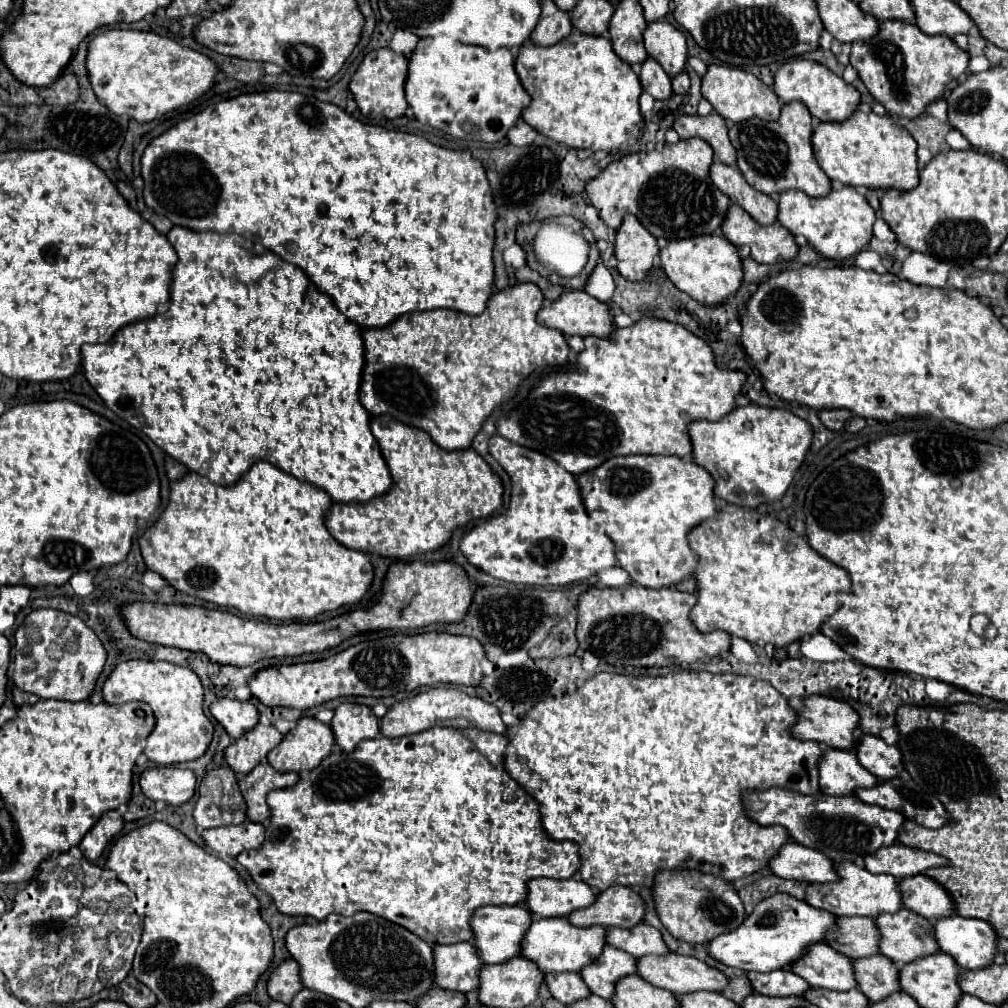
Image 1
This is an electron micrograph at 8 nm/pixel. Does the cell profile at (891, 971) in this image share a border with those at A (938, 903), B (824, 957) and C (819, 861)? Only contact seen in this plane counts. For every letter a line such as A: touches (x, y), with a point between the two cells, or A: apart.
A: apart
B: touches (854, 974)
C: apart

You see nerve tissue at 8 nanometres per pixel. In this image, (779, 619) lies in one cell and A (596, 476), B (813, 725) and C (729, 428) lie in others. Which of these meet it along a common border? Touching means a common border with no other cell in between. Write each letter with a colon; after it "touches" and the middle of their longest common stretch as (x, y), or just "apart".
A: touches (691, 546)
B: apart
C: touches (741, 506)

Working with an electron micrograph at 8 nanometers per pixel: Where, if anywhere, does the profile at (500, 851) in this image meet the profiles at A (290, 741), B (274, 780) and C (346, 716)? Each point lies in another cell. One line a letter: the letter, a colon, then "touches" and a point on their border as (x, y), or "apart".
A: touches (319, 763)
B: touches (274, 790)
C: touches (357, 745)

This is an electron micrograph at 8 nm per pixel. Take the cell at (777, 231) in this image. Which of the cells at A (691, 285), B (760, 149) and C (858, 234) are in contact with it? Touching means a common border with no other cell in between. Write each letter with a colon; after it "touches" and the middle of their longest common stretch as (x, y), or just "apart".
A: touches (729, 241)
B: apart
C: touches (786, 228)

